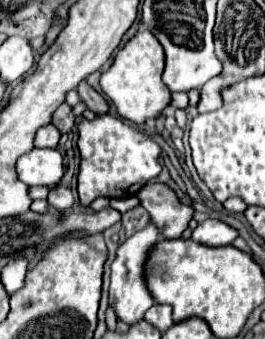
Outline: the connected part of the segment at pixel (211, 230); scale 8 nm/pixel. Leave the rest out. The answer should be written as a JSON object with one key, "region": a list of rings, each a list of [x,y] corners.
{"region":[[[207,219],[197,225],[191,239],[207,247],[225,247],[233,245],[233,241],[237,239],[237,231],[219,219]]]}

